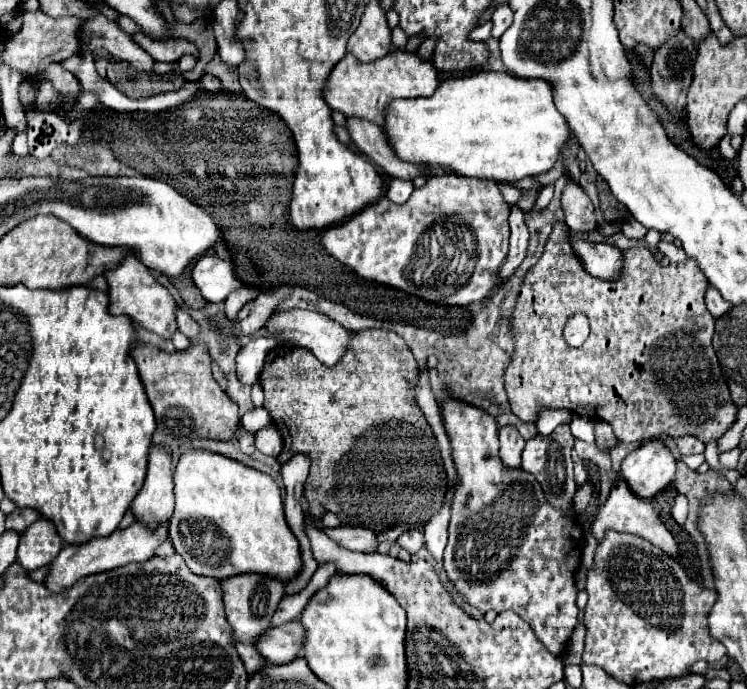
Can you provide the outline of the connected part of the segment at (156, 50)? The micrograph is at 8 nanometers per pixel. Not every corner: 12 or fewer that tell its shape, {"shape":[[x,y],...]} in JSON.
{"shape":[[137,32],[131,36],[157,62],[171,63],[184,55],[199,58],[193,43],[178,38],[151,40]]}

